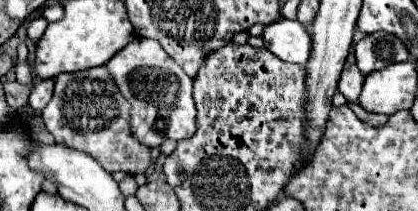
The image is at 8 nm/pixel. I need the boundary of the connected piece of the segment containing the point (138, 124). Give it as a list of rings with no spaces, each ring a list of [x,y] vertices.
[[[136,37],[108,63],[122,95],[132,103],[132,133],[148,147],[160,147],[166,139],[188,139],[196,133],[196,107],[192,99],[192,79],[162,51],[154,39]]]

